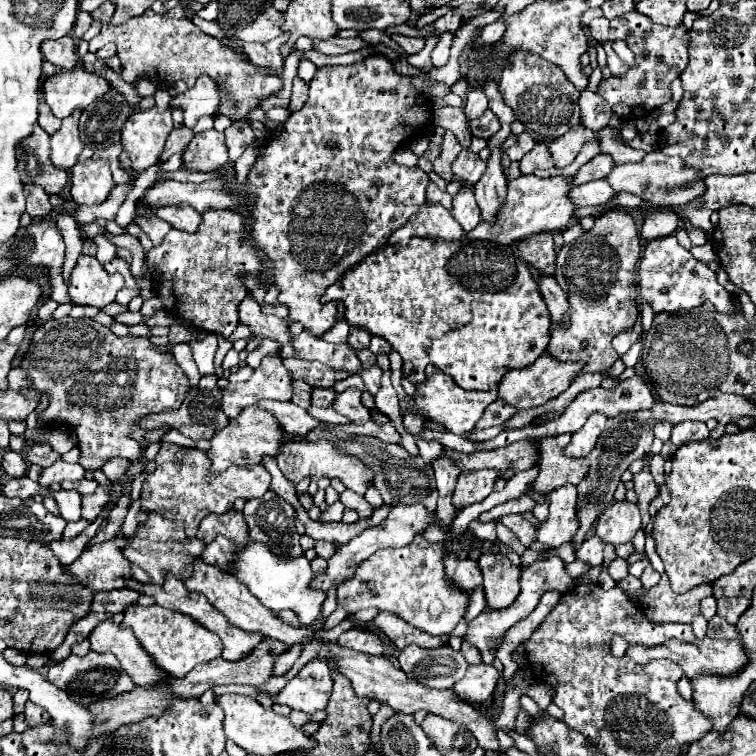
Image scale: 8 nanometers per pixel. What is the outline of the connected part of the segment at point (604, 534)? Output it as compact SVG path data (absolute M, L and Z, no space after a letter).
M622 501L610 505L596 523L596 535L600 535L606 543L620 545L632 541L640 527L640 511L634 503Z

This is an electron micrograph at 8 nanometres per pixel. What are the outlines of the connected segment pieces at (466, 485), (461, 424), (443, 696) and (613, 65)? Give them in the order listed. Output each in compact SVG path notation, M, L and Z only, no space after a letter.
M496 469L460 473L456 483L456 495L452 495L454 507L468 507L472 503L484 501L494 491L496 479L498 479Z
M428 369L428 381L416 385L418 393L414 397L414 401L418 403L420 409L424 409L426 413L430 413L430 417L436 423L442 423L448 427L448 431L456 433L456 435L466 435L474 429L474 425L478 423L478 419L482 417L484 409L494 403L498 399L498 387L490 389L490 391L464 391L460 385L454 383L454 379L442 371L430 371Z
M338 641L326 643L326 649L318 649L316 657L326 661L326 663L332 661L334 667L344 677L350 679L350 683L354 687L354 693L358 697L388 703L388 707L392 707L394 713L410 713L412 715L416 711L426 711L426 713L442 715L444 719L450 719L454 723L460 723L460 725L468 727L482 749L486 749L486 751L488 749L492 749L492 751L498 749L498 739L494 737L492 721L482 711L476 711L472 705L468 705L464 701L456 701L456 695L454 695L452 689L440 691L440 689L424 687L424 685L420 685L416 681L410 681L402 669L394 669L392 663L386 657L372 657L372 655L366 655L366 653L358 653L358 651L352 651L348 647L340 647Z
M610 41L604 43L604 51L608 55L608 69L612 71L612 75L624 75L628 71L628 65L618 59L618 55L612 51L612 43Z

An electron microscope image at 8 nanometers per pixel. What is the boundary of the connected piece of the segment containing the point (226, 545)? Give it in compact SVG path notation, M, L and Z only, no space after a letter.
M218 535L216 541L206 547L206 551L202 555L202 561L210 563L210 565L216 565L222 571L232 575L232 543L226 537Z

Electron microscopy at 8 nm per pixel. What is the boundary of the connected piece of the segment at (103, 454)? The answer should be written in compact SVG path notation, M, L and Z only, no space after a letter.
M64 317L60 321L54 319L38 327L20 367L30 375L34 389L48 393L50 397L48 409L38 417L40 425L48 425L50 421L66 421L80 439L80 465L86 471L100 469L110 457L124 457L136 463L143 446L136 440L128 439L128 435L136 429L136 421L150 413L178 409L190 389L186 373L180 369L174 355L166 347L152 345L148 337L116 337L108 327L86 317Z

